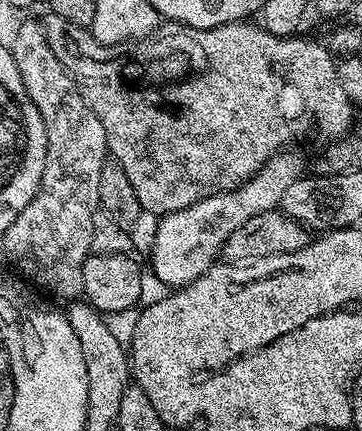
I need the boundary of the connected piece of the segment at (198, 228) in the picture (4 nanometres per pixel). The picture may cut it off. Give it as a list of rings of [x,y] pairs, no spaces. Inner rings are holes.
[[[286,149],[271,157],[251,178],[230,191],[207,197],[187,209],[164,216],[157,227],[155,245],[151,248],[153,267],[151,273],[165,283],[166,288],[185,287],[195,281],[218,262],[223,245],[239,225],[259,217],[259,213],[280,208],[283,193],[303,174],[301,159]]]

